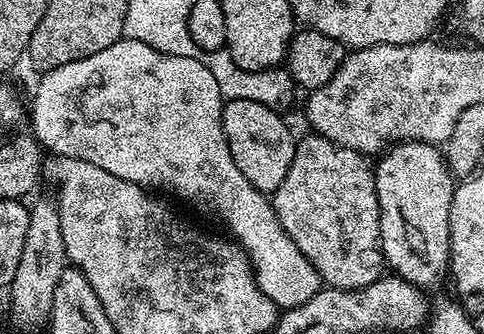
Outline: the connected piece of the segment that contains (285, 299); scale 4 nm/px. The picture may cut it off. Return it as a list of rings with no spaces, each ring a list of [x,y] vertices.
[[[124,37],[118,39],[113,45],[101,49],[101,53],[93,53],[81,61],[69,61],[69,65],[54,67],[52,71],[46,72],[42,78],[43,80],[35,87],[35,96],[31,99],[31,107],[29,103],[29,127],[35,138],[38,139],[40,148],[47,150],[48,147],[51,150],[48,152],[57,157],[64,155],[70,159],[89,161],[89,165],[98,165],[101,169],[105,169],[105,173],[113,173],[113,177],[133,181],[148,189],[160,187],[163,191],[172,191],[177,198],[184,199],[185,202],[192,203],[193,206],[200,207],[201,210],[208,211],[211,215],[216,215],[232,231],[228,232],[233,236],[235,242],[246,251],[261,293],[265,293],[265,297],[269,297],[269,301],[273,301],[276,307],[286,309],[305,305],[305,301],[309,301],[309,297],[313,297],[319,292],[321,280],[317,269],[305,257],[305,253],[301,253],[301,249],[297,249],[297,245],[291,240],[289,233],[285,233],[281,221],[275,215],[275,209],[271,205],[270,198],[264,192],[258,191],[249,181],[245,181],[245,173],[241,173],[241,169],[237,169],[237,161],[233,161],[233,157],[229,153],[229,145],[223,132],[223,104],[225,100],[221,89],[217,89],[217,77],[213,77],[213,73],[209,73],[209,69],[205,69],[203,62],[193,57],[173,57],[169,53],[161,53],[141,41],[133,41]]]

